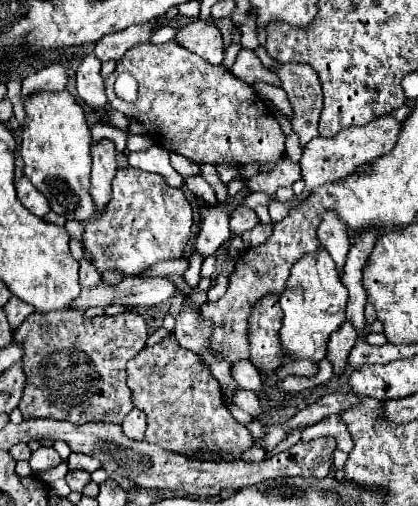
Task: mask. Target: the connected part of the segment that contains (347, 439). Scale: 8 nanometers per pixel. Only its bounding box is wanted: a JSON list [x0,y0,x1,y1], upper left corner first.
[301,414,353,452]

